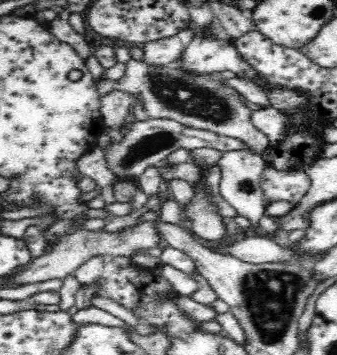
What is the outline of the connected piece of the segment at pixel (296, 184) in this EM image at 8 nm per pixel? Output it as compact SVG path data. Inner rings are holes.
M266 163L259 174L260 189L264 208L274 202L297 203L308 192L310 177L298 169L278 169L272 163Z

